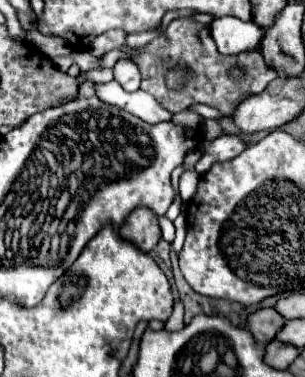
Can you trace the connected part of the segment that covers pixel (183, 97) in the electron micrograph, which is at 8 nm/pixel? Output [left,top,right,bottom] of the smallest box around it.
[100,18,278,116]

